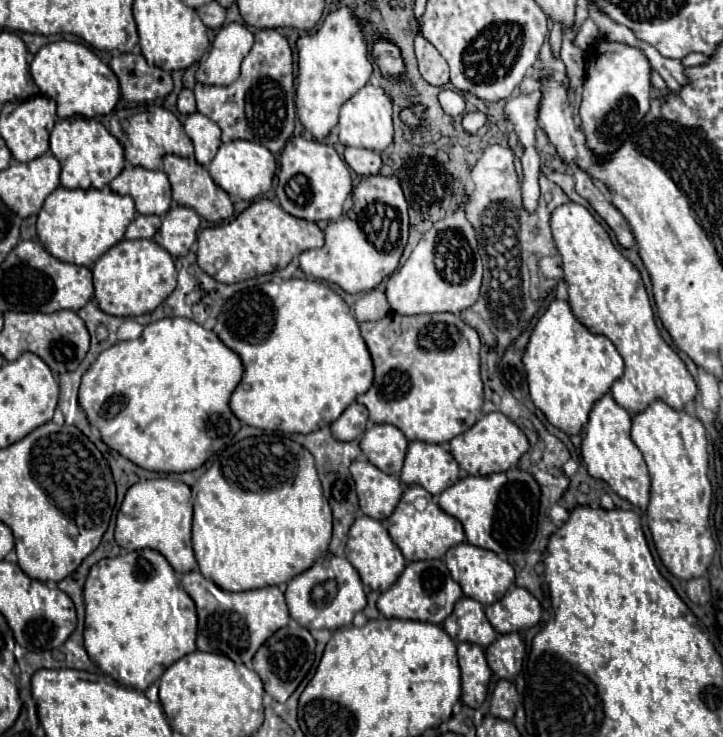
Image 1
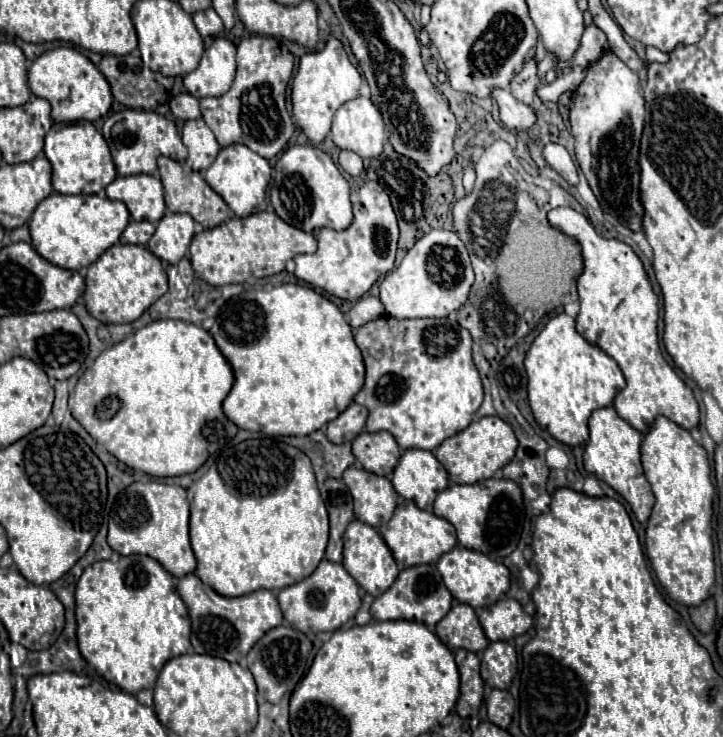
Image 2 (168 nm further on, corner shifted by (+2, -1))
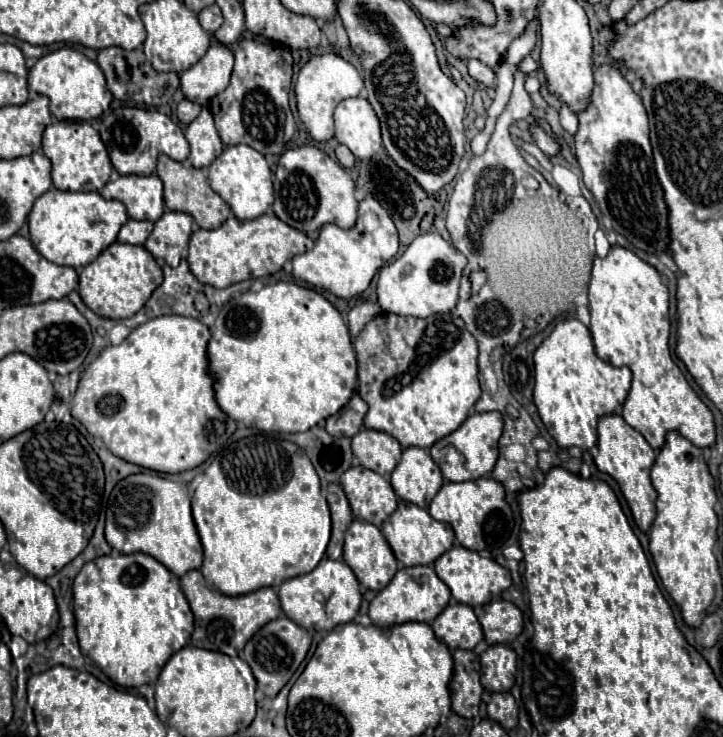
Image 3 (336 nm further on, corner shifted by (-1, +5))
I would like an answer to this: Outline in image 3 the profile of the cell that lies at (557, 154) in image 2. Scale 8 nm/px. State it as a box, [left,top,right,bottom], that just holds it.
[529,122,559,156]

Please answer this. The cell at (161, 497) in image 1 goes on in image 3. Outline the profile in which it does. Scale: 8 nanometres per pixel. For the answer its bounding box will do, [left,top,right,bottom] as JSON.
[105,474,203,576]

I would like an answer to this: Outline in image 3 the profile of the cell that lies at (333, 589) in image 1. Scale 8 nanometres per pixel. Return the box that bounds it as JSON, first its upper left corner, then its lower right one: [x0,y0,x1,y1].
[279,556,361,630]

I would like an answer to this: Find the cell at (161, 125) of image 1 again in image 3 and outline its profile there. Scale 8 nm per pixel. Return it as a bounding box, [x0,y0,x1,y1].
[99,108,189,176]

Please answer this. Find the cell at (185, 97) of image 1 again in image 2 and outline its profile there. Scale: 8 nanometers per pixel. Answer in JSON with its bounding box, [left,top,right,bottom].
[170,94,200,120]

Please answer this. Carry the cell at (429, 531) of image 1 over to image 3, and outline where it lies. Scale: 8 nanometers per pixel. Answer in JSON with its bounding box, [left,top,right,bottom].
[381,500,455,566]

